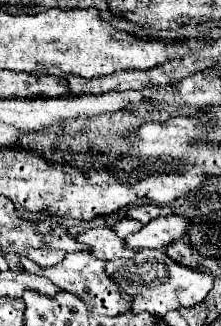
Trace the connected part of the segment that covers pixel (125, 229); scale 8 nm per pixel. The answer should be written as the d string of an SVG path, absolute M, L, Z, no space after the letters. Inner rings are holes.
M123 219L123 221L119 221L113 229L119 233L119 237L127 237L127 235L131 235L131 233L137 233L139 227L143 227L139 221L135 221L135 219Z

